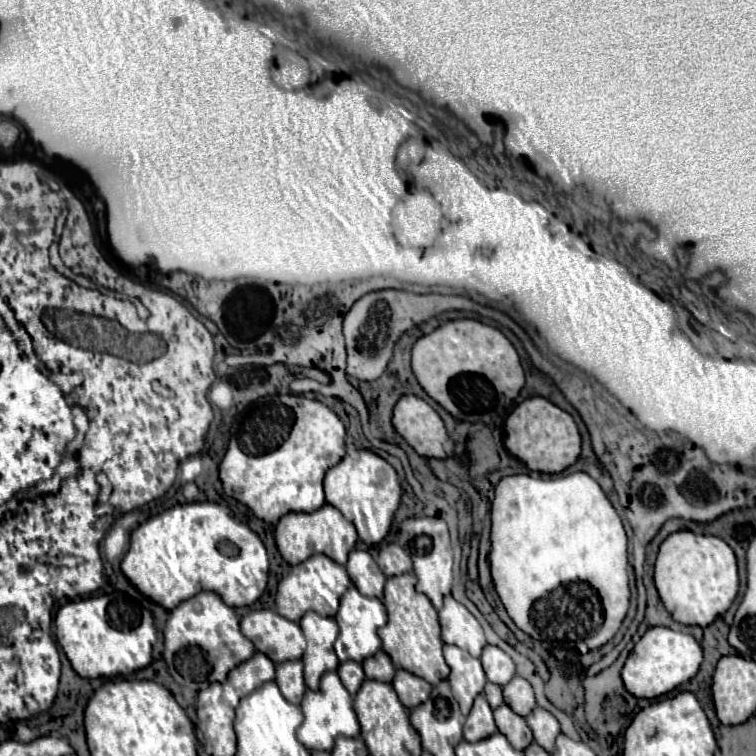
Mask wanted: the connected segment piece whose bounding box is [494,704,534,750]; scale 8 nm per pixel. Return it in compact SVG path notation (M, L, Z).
M502 704L494 710L494 720L498 730L508 738L508 742L516 748L516 750L524 750L528 744L532 744L532 730L528 728L526 720L518 714L512 712L510 706Z

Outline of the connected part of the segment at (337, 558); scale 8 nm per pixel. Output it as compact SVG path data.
M324 504L320 510L316 510L312 514L290 512L290 514L282 516L278 520L278 524L274 526L274 538L276 538L276 546L278 546L280 556L288 564L304 562L312 554L326 554L330 560L344 564L348 560L348 552L356 546L358 534L356 534L354 524L348 522L334 506Z

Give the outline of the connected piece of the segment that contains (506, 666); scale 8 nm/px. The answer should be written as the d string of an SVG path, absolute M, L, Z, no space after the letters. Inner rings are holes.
M490 644L484 646L480 660L486 672L486 678L498 686L508 684L516 674L516 666L512 658L506 652L502 652L498 646L490 646Z

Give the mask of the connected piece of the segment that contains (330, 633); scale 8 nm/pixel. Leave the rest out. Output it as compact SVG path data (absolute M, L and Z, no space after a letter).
M306 612L302 618L304 618L304 638L308 642L308 648L302 656L304 680L310 690L318 690L322 674L338 668L338 656L334 652L338 624L334 618L322 618L316 612Z

